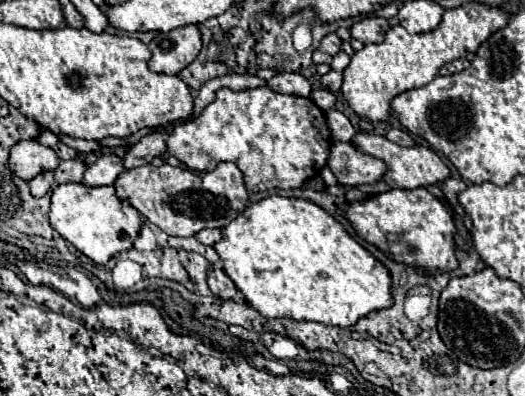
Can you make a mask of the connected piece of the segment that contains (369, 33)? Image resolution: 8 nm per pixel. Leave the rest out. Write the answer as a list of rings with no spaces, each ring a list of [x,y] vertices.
[[[365,17],[365,19],[357,21],[349,31],[351,31],[351,37],[361,41],[361,43],[381,43],[387,29],[389,29],[387,19],[383,19],[383,17]]]

